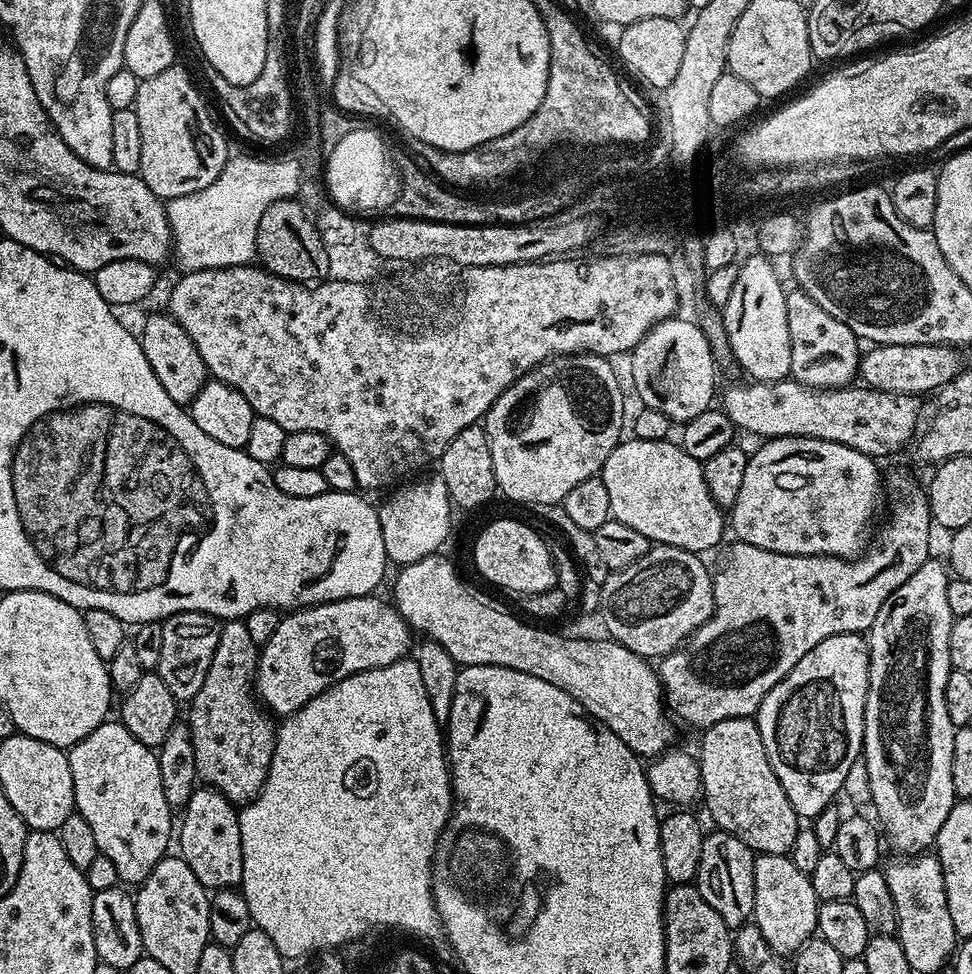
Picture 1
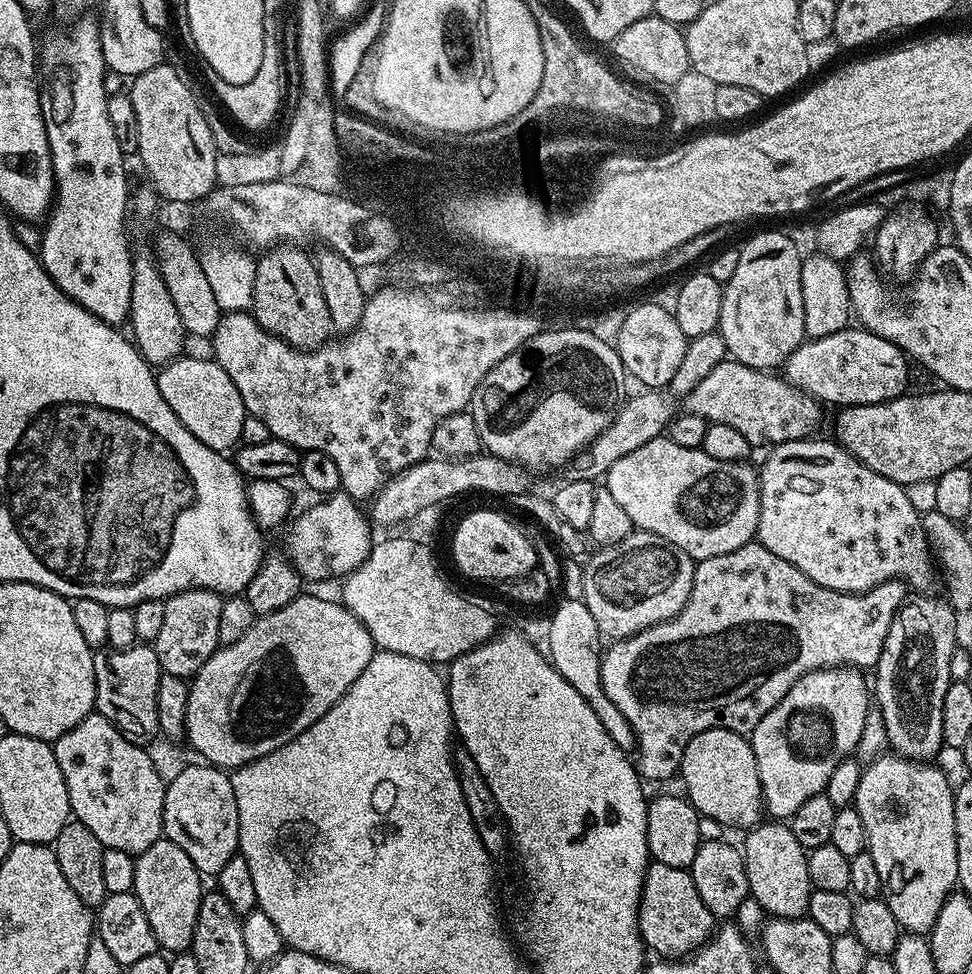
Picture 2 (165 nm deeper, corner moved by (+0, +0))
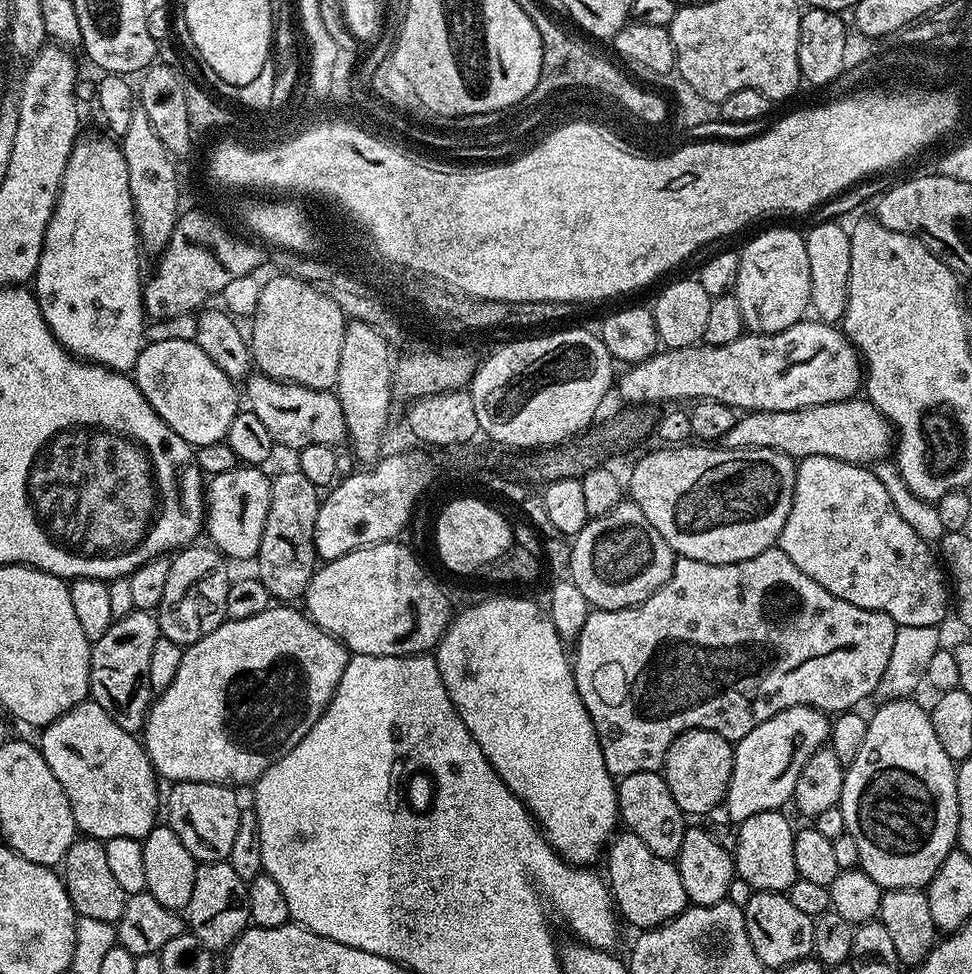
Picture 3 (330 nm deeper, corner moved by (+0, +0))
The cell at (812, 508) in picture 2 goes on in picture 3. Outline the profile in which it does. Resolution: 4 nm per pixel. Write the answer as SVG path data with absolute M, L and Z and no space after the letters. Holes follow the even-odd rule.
M829 456L803 457L796 464L792 505L790 506L790 514L786 518L786 526L782 526L780 531L778 546L786 554L786 558L790 558L790 562L794 562L794 566L798 566L798 570L802 570L802 574L806 574L806 578L814 578L814 582L818 582L818 586L830 590L830 594L834 594L854 606L886 614L899 627L934 628L942 623L945 616L949 615L949 585L946 583L946 573L941 561L935 555L932 557L932 552L928 549L931 548L929 541L923 540L918 534L914 534L913 528L902 519L902 514L898 514L894 502L890 502L890 494L886 494L886 486L882 486L882 482L878 482L876 473L871 467L842 462L838 458L830 458Z

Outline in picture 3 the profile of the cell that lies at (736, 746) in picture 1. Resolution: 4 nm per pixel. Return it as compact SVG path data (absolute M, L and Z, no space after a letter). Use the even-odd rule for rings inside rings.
M694 728L690 732L681 732L675 742L668 748L664 757L662 775L668 781L668 789L680 811L689 817L700 816L703 812L712 812L716 807L725 803L728 795L728 783L732 777L733 745L717 732L707 732L705 728Z

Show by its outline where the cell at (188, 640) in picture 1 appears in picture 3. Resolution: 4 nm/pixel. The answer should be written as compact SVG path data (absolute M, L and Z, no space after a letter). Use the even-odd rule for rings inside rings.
M185 546L171 557L170 574L166 578L166 590L162 593L158 609L161 637L181 646L206 638L206 634L218 630L228 615L226 594L230 583L229 565L215 547L196 547Z

